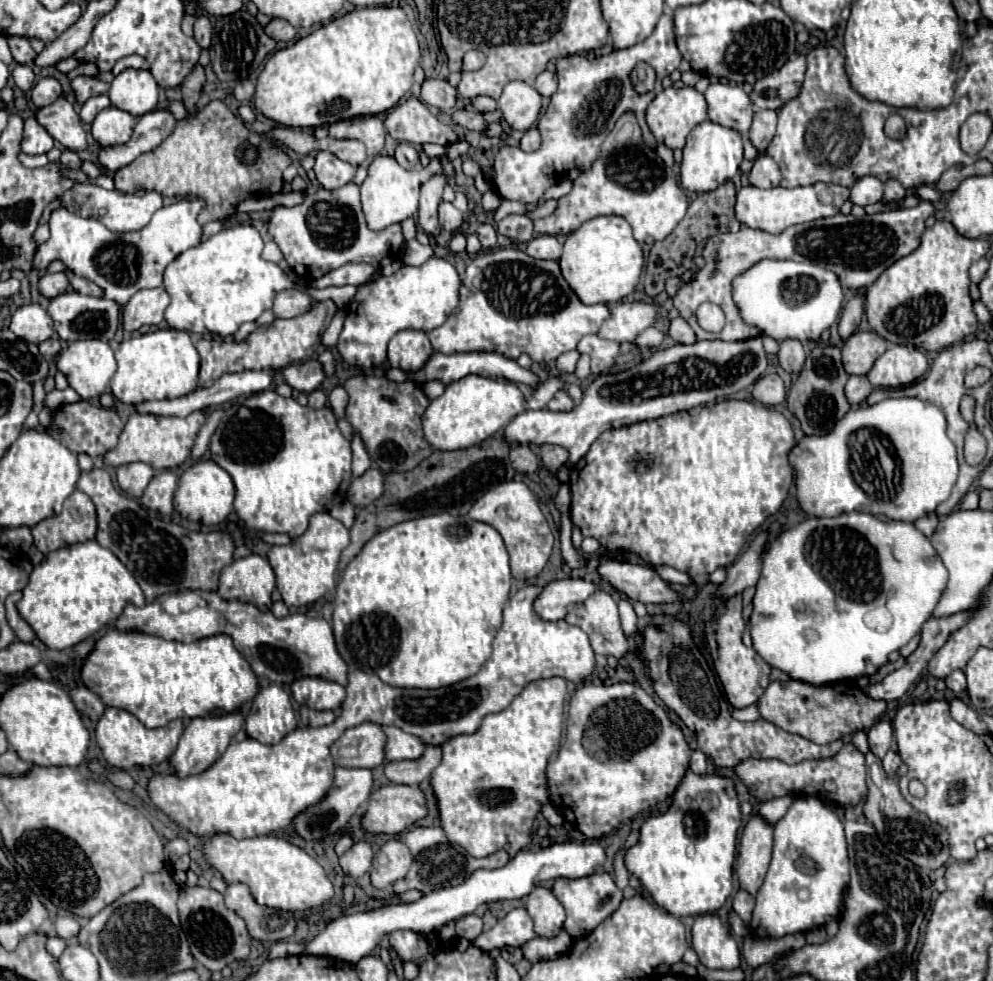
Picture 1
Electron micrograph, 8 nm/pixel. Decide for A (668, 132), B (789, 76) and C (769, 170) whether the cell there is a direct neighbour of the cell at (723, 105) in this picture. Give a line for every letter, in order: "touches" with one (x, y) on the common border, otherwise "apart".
A: touches (706, 106)
B: touches (750, 100)
C: apart

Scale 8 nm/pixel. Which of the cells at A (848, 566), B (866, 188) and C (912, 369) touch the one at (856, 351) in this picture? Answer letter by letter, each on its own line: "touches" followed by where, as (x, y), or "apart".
A: apart
B: apart
C: touches (877, 358)

